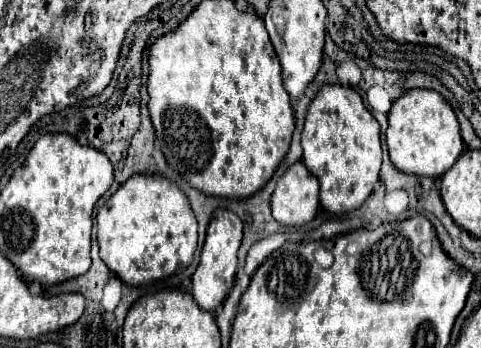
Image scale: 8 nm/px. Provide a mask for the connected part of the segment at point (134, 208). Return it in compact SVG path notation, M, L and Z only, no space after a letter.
M143 174L143 176L135 176L135 178L129 178L97 212L97 242L99 242L99 252L101 252L101 258L103 262L107 264L107 268L125 284L129 286L145 286L149 282L157 282L157 280L163 280L167 276L173 276L177 272L179 266L189 266L193 262L193 254L195 254L195 248L197 248L197 220L195 220L195 214L189 206L189 200L187 196L167 178L155 178L151 174Z

